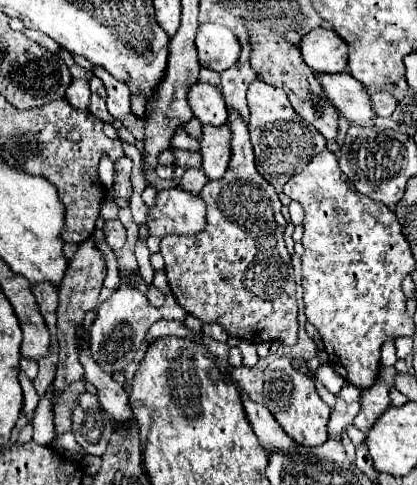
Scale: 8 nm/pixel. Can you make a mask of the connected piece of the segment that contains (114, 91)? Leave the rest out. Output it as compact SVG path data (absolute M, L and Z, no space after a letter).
M93 67L93 73L103 81L103 85L107 87L107 109L109 113L123 123L123 127L127 127L131 131L131 135L137 141L145 139L145 119L137 119L133 117L131 109L129 109L129 87L125 87L125 81L117 81L113 75L109 75L103 67Z

